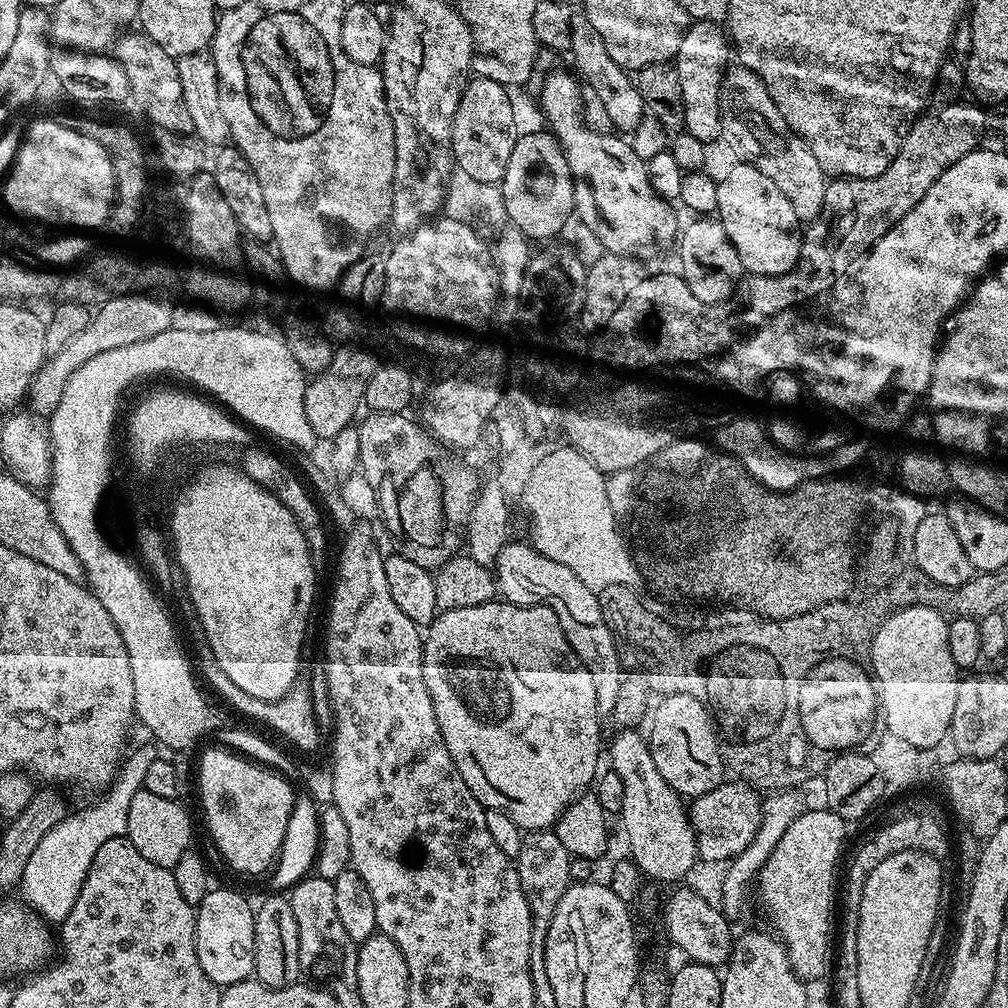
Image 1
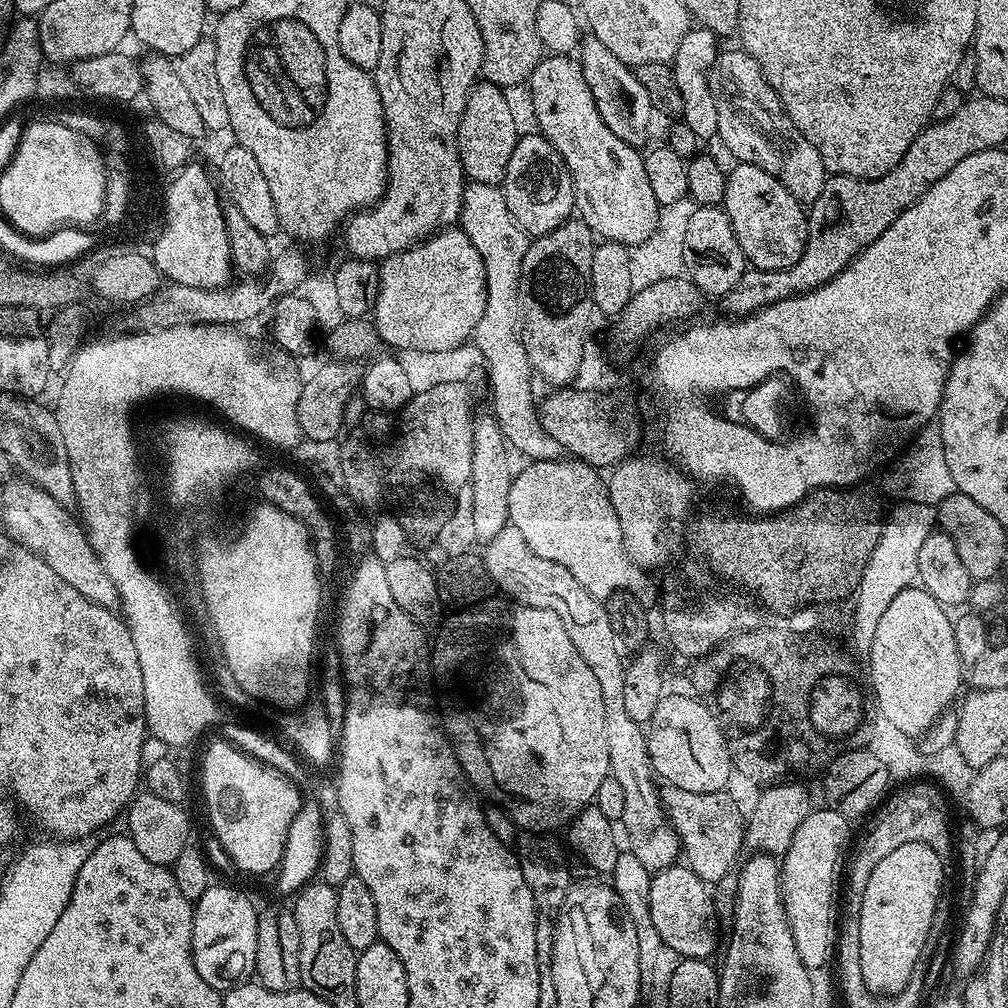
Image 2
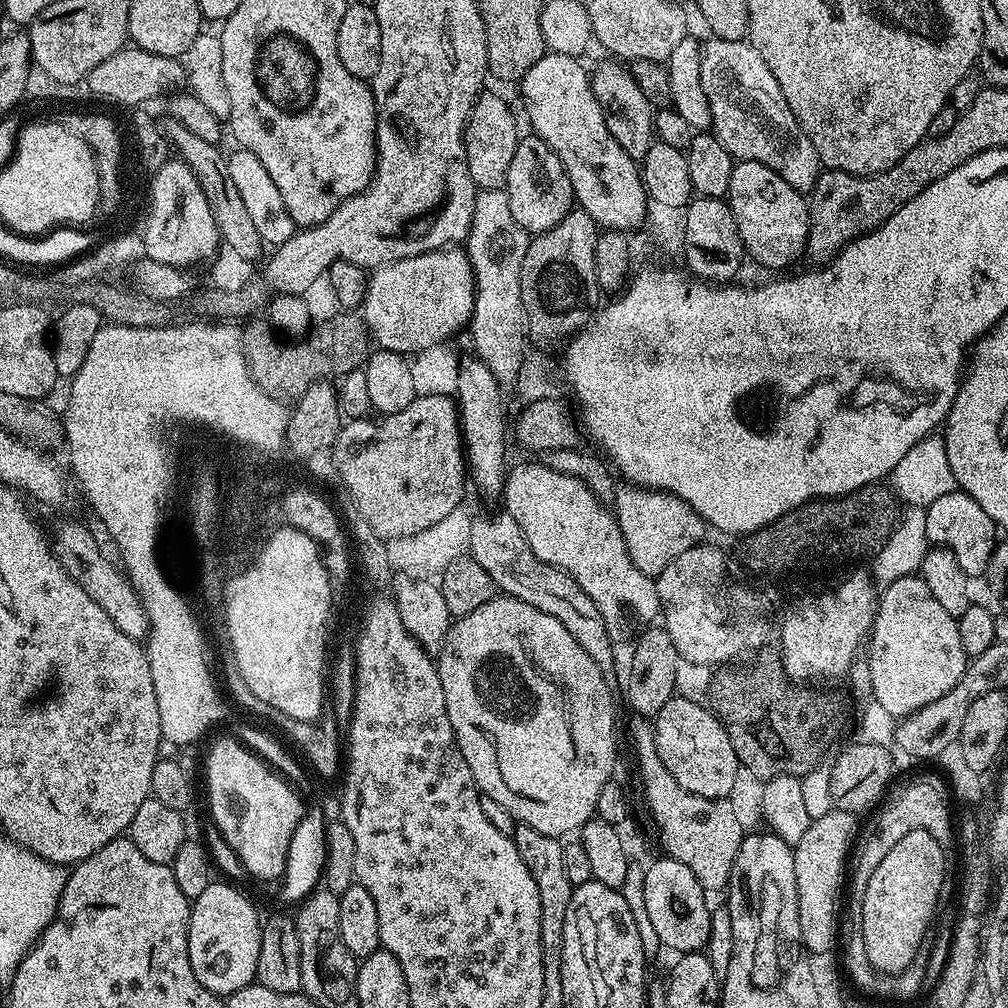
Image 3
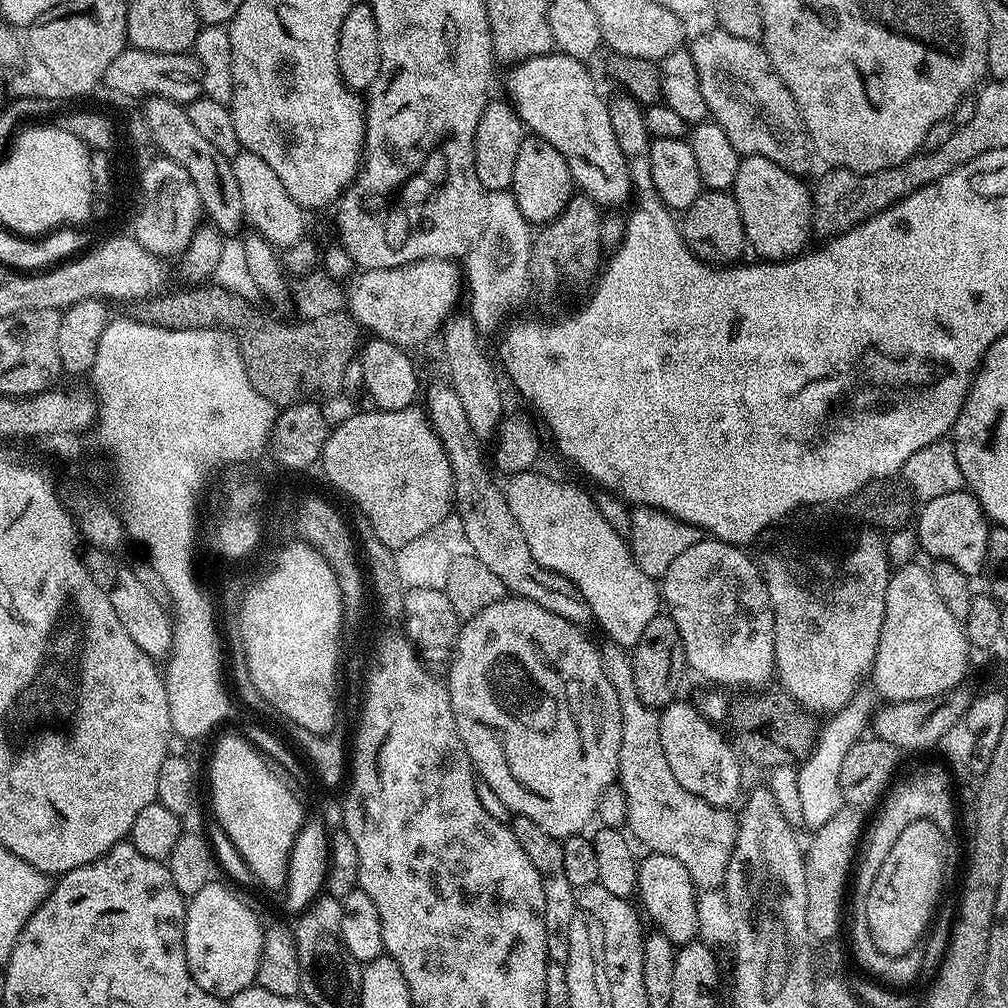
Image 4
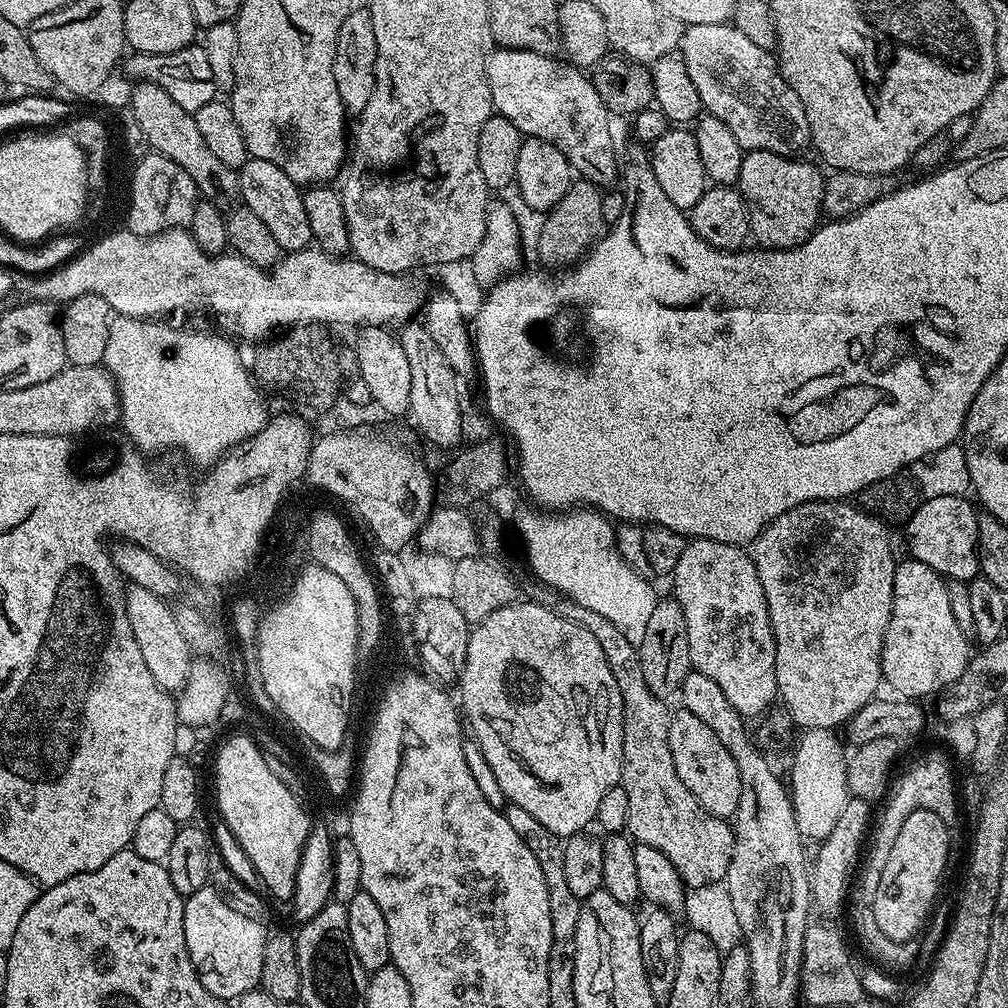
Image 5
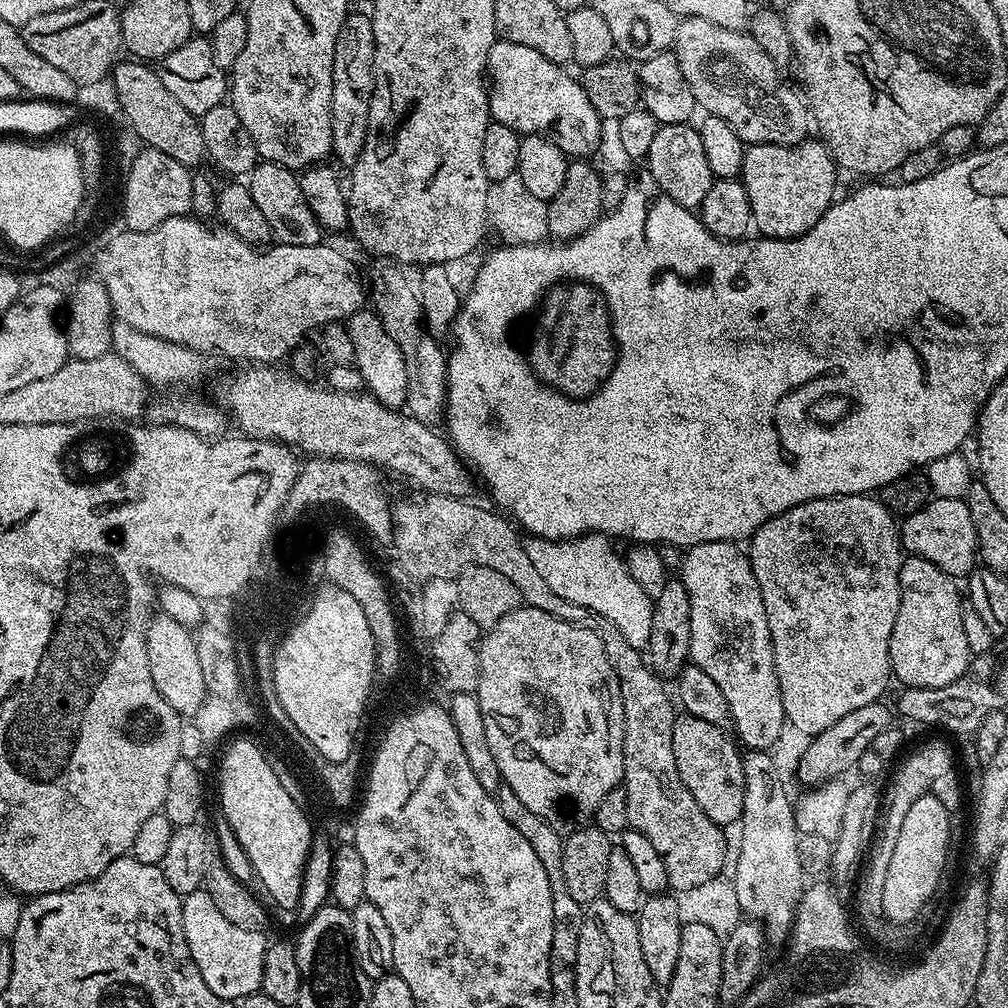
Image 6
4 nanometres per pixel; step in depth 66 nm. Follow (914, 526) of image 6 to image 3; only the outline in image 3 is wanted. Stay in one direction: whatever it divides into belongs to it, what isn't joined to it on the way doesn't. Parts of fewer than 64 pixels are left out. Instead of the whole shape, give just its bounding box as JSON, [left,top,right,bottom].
[924,490,998,578]

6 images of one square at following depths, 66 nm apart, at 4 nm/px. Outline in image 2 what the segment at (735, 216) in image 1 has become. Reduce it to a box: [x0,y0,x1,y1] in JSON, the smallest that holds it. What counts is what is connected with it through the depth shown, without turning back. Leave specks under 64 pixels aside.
[724,163,808,272]

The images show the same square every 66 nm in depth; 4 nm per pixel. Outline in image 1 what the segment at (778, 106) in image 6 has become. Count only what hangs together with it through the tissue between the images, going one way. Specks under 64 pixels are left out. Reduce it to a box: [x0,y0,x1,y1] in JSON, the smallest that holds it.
[720,66,828,222]

